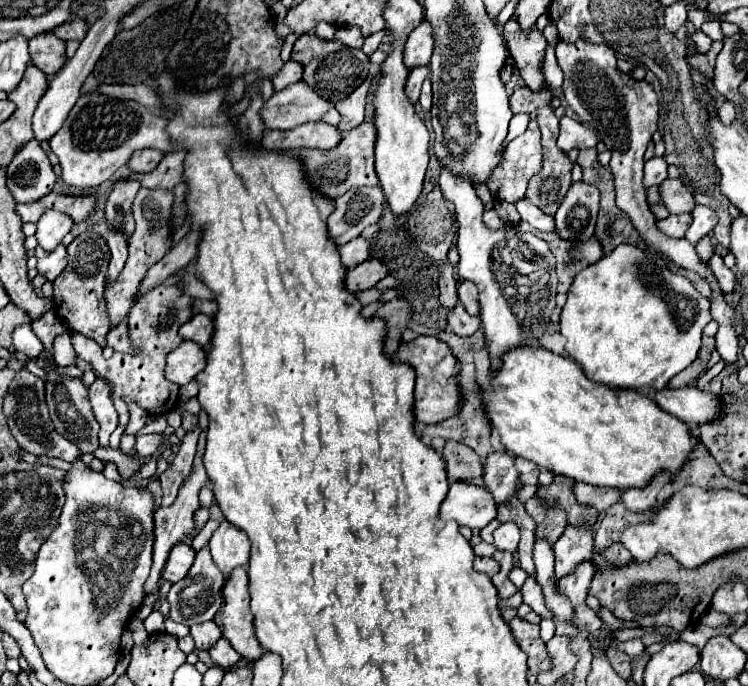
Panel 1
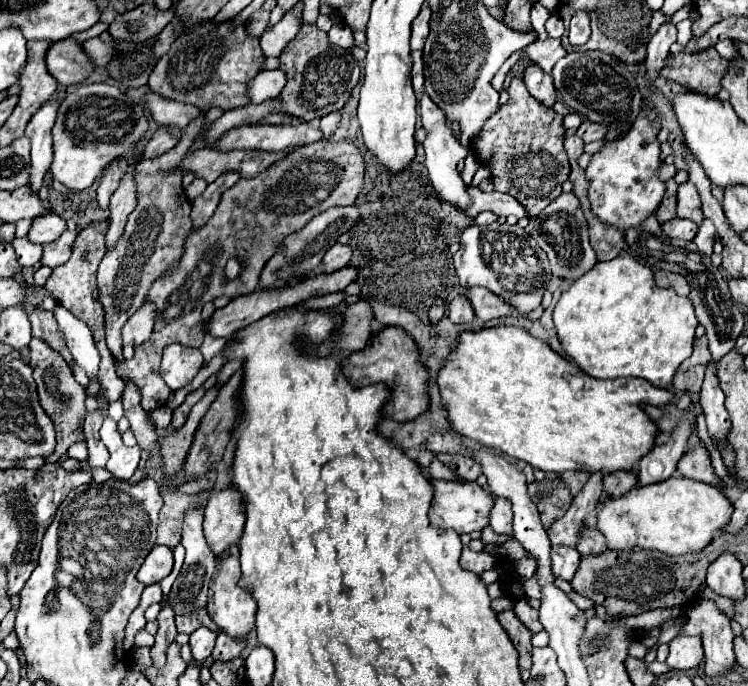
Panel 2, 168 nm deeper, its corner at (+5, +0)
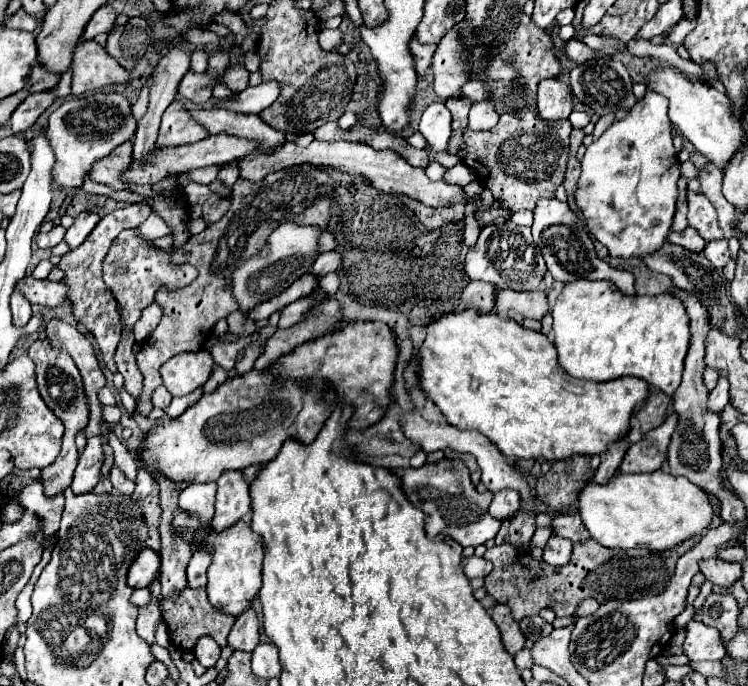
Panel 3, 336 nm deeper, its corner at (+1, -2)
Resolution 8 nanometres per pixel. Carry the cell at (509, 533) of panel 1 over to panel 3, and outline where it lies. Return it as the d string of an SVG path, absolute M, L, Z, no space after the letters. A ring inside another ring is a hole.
M502 491L494 495L490 505L490 515L498 521L512 519L520 509L520 495L516 491Z

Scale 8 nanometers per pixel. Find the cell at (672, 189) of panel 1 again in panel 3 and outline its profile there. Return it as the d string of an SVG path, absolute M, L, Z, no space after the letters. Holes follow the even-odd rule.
M688 191L688 225L694 227L706 241L722 239L716 209L702 193Z

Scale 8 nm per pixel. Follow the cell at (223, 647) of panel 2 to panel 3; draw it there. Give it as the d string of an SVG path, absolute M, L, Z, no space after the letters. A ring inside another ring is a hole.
M250 607L240 617L236 617L236 623L232 625L232 631L228 635L228 647L234 651L252 653L258 645L258 637L260 637L260 625L254 609Z

